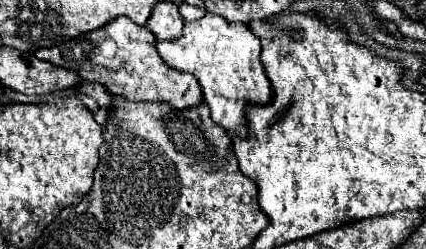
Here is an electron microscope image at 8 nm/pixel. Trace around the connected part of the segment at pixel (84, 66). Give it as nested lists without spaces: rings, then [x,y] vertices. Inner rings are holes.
[[[117,17],[113,23],[107,23],[95,31],[85,33],[85,39],[71,39],[67,43],[49,47],[49,49],[39,49],[35,53],[35,57],[49,61],[53,65],[59,65],[63,69],[71,69],[81,73],[81,79],[87,81],[99,81],[101,85],[105,85],[109,89],[109,93],[113,95],[123,95],[129,101],[169,101],[173,107],[177,109],[185,109],[185,107],[193,107],[201,101],[201,91],[197,85],[197,79],[189,73],[179,73],[175,69],[171,69],[163,59],[159,59],[159,53],[155,51],[155,35],[141,25],[131,23],[131,19],[127,17]]]

